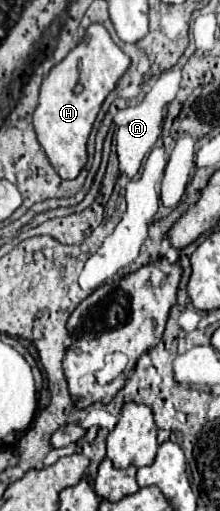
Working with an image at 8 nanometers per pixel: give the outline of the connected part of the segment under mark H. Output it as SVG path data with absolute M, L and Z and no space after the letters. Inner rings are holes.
M99 23L91 25L83 41L61 61L49 75L43 79L39 105L33 113L33 127L41 149L45 151L49 163L61 179L75 179L87 163L87 139L91 127L97 119L97 113L109 95L115 89L119 77L127 71L131 59L113 43L107 29ZM81 83L83 91L75 93L75 85Z

